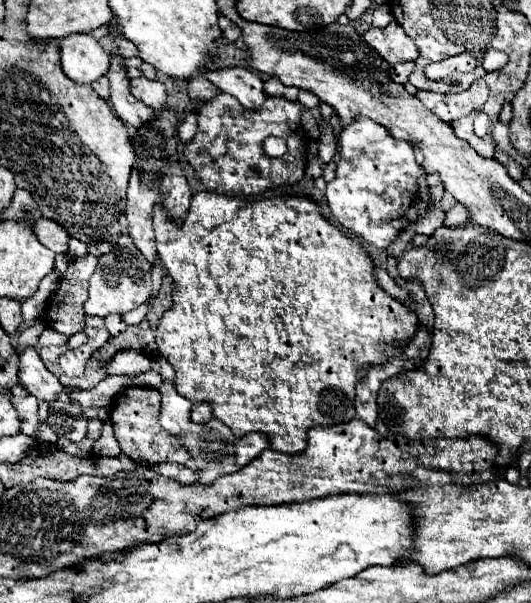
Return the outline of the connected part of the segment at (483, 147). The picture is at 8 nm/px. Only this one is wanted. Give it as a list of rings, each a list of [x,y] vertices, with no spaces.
[[[468,135],[466,141],[470,141],[470,143],[474,145],[474,149],[476,149],[480,155],[492,157],[492,153],[494,153],[494,139],[492,139],[492,135],[488,135],[488,137],[482,139],[482,141],[474,141],[474,135]]]

